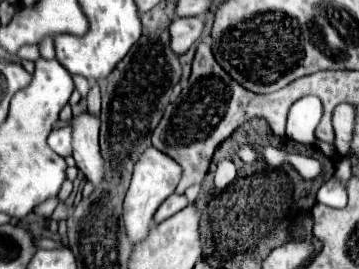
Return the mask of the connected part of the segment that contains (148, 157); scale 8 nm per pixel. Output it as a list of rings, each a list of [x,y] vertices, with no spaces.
[[[150,147],[146,149],[138,163],[134,165],[134,173],[132,173],[132,181],[124,199],[124,227],[126,227],[126,235],[130,239],[130,245],[140,243],[142,239],[146,239],[146,233],[150,233],[152,221],[154,221],[154,213],[156,209],[174,193],[178,181],[180,181],[180,173],[182,169],[164,153],[160,153],[158,149]]]

